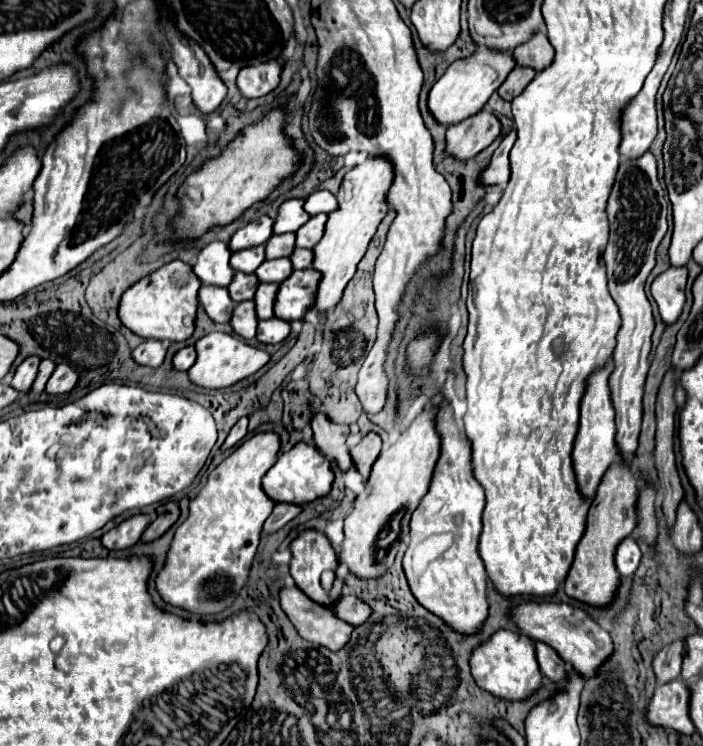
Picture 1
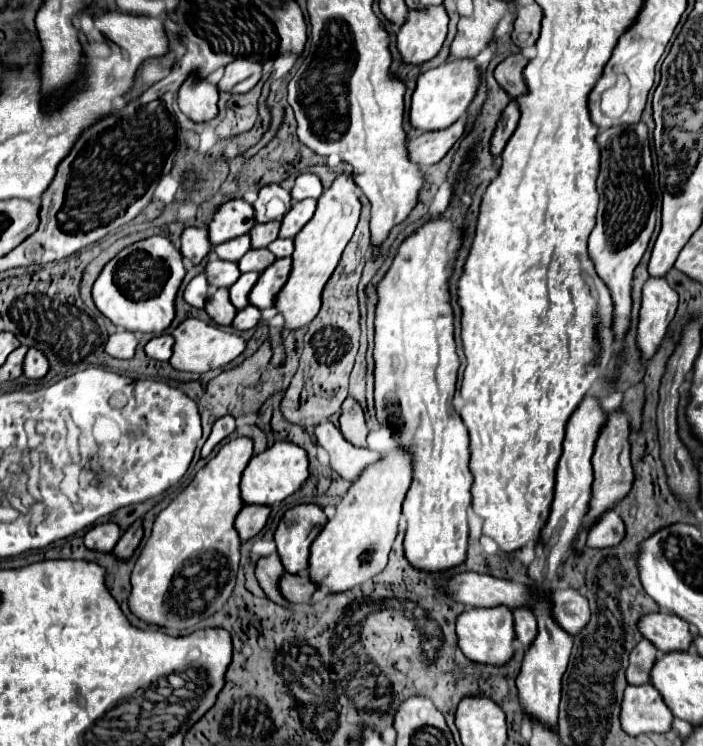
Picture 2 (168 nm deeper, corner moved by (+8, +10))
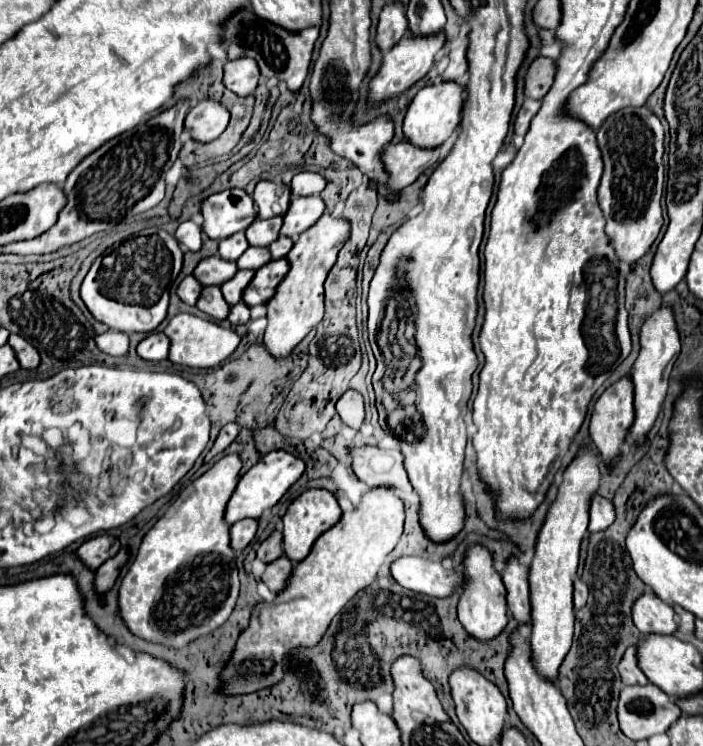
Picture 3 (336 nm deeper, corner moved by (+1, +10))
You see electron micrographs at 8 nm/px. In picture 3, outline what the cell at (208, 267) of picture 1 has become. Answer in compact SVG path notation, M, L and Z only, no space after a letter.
M191 220L179 224L179 228L175 232L175 238L189 252L199 252L201 246L203 246L203 230L201 230L201 226L197 226Z

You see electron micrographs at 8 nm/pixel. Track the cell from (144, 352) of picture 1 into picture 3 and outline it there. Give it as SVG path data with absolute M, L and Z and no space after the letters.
M107 330L95 338L99 350L111 356L125 356L129 352L129 336L119 330Z

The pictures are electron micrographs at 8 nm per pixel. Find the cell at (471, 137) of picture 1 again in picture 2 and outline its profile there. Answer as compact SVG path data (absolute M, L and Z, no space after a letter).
M464 118L438 132L424 132L408 140L408 160L420 168L440 162L464 132Z

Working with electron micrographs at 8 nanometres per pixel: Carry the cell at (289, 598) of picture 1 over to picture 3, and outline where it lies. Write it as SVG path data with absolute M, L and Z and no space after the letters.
M275 530L257 550L257 558L265 564L269 564L271 560L277 560L279 556L283 556L283 546L281 546L281 532Z

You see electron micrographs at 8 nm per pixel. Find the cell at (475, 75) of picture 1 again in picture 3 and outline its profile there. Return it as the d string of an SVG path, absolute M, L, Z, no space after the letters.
M441 80L441 82L425 86L413 98L413 102L411 102L411 106L405 114L405 122L403 122L405 138L411 144L417 144L421 148L435 148L435 146L443 144L461 122L463 100L465 100L465 86L459 84L459 82Z

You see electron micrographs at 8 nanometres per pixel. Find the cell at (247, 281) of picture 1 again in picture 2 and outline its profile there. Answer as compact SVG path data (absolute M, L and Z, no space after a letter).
M210 260L204 268L204 274L208 278L208 284L212 288L230 288L236 278L240 278L238 264L226 262L226 260Z

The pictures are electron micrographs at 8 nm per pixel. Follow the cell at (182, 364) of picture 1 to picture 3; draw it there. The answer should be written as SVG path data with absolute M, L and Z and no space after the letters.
M151 332L145 340L139 342L137 354L145 360L167 360L169 358L169 340L163 332Z

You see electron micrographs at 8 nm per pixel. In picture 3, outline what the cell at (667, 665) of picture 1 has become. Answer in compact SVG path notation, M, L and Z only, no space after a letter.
M637 646L627 648L627 652L623 654L623 660L619 664L619 672L621 672L621 680L623 684L647 684L647 676L643 674L643 670L639 668L639 660L637 660Z

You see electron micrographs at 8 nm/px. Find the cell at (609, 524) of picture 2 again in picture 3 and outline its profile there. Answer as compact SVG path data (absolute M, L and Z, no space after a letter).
M595 496L591 502L591 522L589 532L603 532L603 528L609 528L615 522L615 506L611 500L605 500L601 496Z

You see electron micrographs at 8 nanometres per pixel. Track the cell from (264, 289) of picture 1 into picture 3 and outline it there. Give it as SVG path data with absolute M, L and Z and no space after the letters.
M239 270L231 280L227 280L223 286L221 286L221 292L225 296L225 300L229 304L239 304L241 302L241 296L243 296L243 290L247 288L247 284L253 280L255 272L253 270Z

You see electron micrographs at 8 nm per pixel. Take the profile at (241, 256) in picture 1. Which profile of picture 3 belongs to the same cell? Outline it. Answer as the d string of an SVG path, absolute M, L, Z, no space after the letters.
M237 232L237 234L219 242L219 256L235 262L247 248L249 248L249 242L245 238L245 232Z

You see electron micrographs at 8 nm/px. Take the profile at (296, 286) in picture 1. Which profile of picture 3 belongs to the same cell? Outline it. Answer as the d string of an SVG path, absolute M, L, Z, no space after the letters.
M287 258L271 260L263 268L259 268L255 272L255 278L249 282L249 286L243 292L245 304L247 306L267 304L267 300L271 300L271 296L275 294L275 288L279 286L279 282L285 278L287 272L289 272L289 260Z

